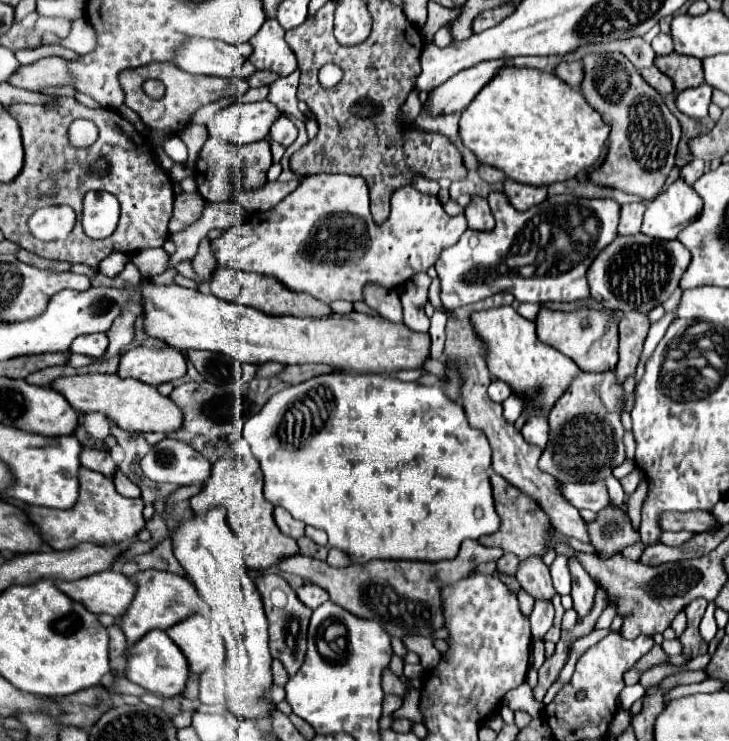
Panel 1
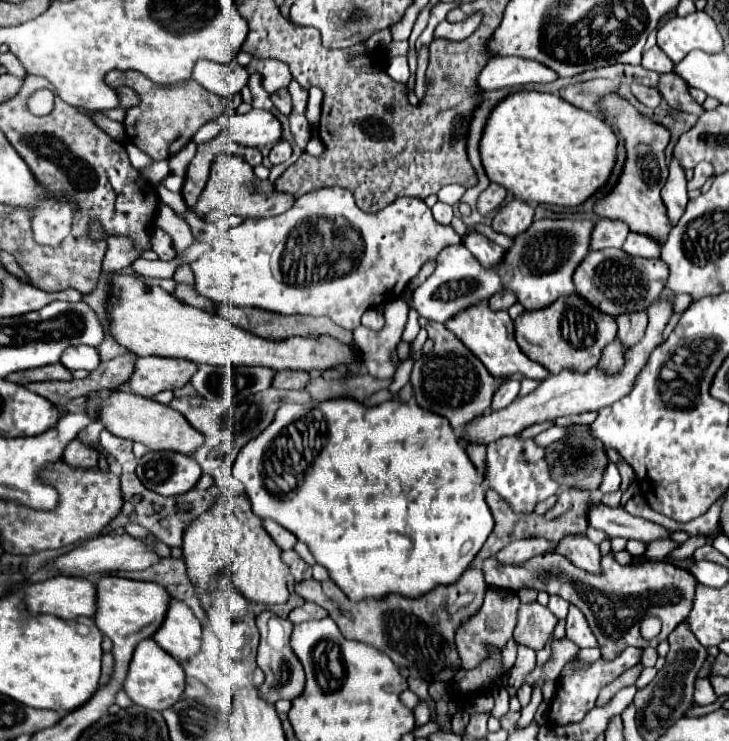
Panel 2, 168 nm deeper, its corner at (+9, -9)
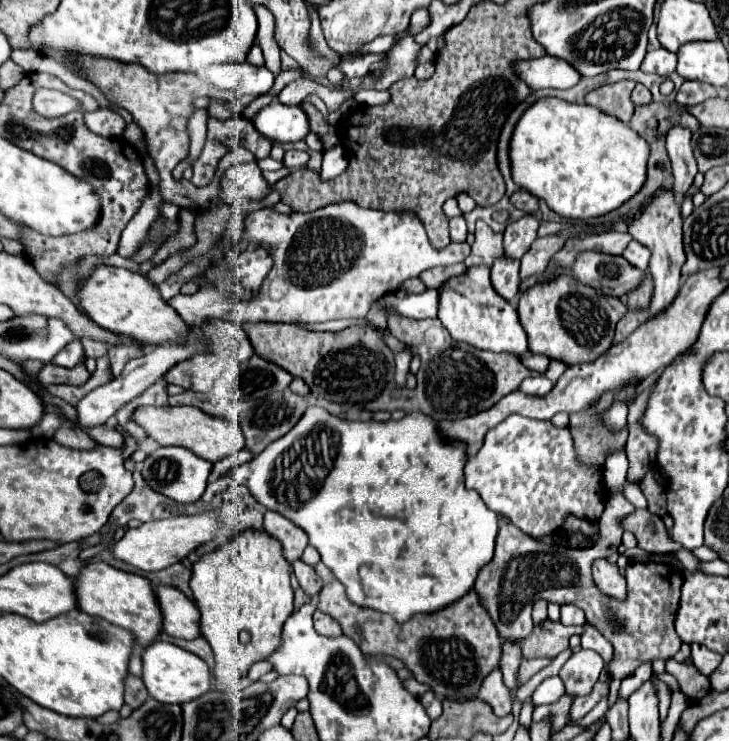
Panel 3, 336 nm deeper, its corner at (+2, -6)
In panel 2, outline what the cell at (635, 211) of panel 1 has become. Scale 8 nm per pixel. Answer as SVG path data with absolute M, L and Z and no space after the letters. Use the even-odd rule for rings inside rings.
M600 219L594 223L592 235L590 235L590 249L606 249L606 247L620 247L626 241L628 229L620 221L606 221Z

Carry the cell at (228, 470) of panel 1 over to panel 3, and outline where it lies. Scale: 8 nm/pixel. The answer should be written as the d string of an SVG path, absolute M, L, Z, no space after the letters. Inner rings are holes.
M255 528L243 530L235 540L201 556L193 564L193 576L189 584L193 590L195 604L201 612L201 634L215 652L213 676L217 682L217 690L233 692L235 684L245 678L249 666L253 662L267 660L269 654L279 646L281 628L293 612L293 588L289 584L289 570L291 570L291 564L281 554L281 542L277 542L275 538L269 538L265 530L255 530ZM241 630L251 632L251 642L245 646L239 642Z

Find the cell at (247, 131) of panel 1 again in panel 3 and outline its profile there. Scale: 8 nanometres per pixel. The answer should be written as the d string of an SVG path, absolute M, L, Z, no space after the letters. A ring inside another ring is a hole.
M271 102L269 106L261 108L251 122L259 134L279 144L303 140L309 132L305 112L299 106L285 106L281 102Z

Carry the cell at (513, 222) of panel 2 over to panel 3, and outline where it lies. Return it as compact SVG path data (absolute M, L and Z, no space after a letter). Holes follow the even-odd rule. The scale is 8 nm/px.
M525 214L523 218L507 224L505 228L505 256L511 258L521 258L533 240L537 238L537 228L539 228L539 218L535 214Z

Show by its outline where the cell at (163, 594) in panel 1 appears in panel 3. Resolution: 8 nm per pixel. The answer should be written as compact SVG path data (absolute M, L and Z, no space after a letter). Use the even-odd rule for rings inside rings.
M99 560L99 562L87 564L81 570L81 574L75 578L75 590L77 590L79 608L85 614L91 614L91 616L95 614L111 622L113 626L131 630L131 634L135 636L135 644L139 648L149 646L161 634L163 614L161 614L161 606L155 596L155 590L147 578L117 570Z

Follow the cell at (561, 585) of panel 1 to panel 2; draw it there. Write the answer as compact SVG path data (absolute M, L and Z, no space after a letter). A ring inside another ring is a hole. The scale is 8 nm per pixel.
M550 597L548 609L550 609L558 619L566 619L568 609L570 609L570 603L568 603L568 601L562 601L560 597Z

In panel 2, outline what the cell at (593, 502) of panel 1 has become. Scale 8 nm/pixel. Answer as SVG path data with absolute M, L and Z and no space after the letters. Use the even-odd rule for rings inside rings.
M598 505L594 513L590 513L590 527L606 531L610 537L626 537L626 539L638 539L638 541L654 541L654 539L666 539L668 529L664 529L658 523L646 521L642 517L632 517L624 507L606 507Z

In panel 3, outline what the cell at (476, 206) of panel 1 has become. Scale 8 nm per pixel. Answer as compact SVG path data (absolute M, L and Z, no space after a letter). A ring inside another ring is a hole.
M495 258L491 266L493 288L509 302L515 302L519 290L519 260L517 258Z

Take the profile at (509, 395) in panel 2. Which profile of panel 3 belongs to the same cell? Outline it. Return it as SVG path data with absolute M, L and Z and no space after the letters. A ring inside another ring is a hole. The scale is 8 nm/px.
M535 376L535 378L525 378L525 382L521 382L521 386L519 386L517 390L519 390L519 392L525 392L525 394L543 396L543 394L547 394L551 388L553 388L553 384L551 384L545 376Z

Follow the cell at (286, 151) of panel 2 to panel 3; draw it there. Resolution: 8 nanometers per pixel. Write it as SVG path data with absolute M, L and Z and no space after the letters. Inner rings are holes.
M287 150L285 156L283 156L283 164L287 168L303 168L309 160L309 154L307 152L301 152L301 150Z

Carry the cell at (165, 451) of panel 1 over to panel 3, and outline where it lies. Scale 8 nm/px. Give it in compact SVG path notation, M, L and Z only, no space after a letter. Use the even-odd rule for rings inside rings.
M179 446L157 448L153 454L149 454L141 462L141 474L143 474L145 482L155 492L165 494L167 498L181 502L181 504L189 504L189 502L195 502L201 498L201 494L205 492L205 486L207 486L209 472L211 472L209 460L203 460L203 458L195 456L193 452L189 452L187 448L179 448Z

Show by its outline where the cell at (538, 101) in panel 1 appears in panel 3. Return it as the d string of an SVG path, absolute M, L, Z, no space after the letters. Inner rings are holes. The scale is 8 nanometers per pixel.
M539 98L535 104L531 104L515 124L509 142L513 182L519 188L529 190L535 198L545 200L545 204L559 216L573 220L603 216L629 200L645 182L647 156L647 142L627 124L623 124L615 116L603 114L593 106L577 102L571 104L561 98Z

